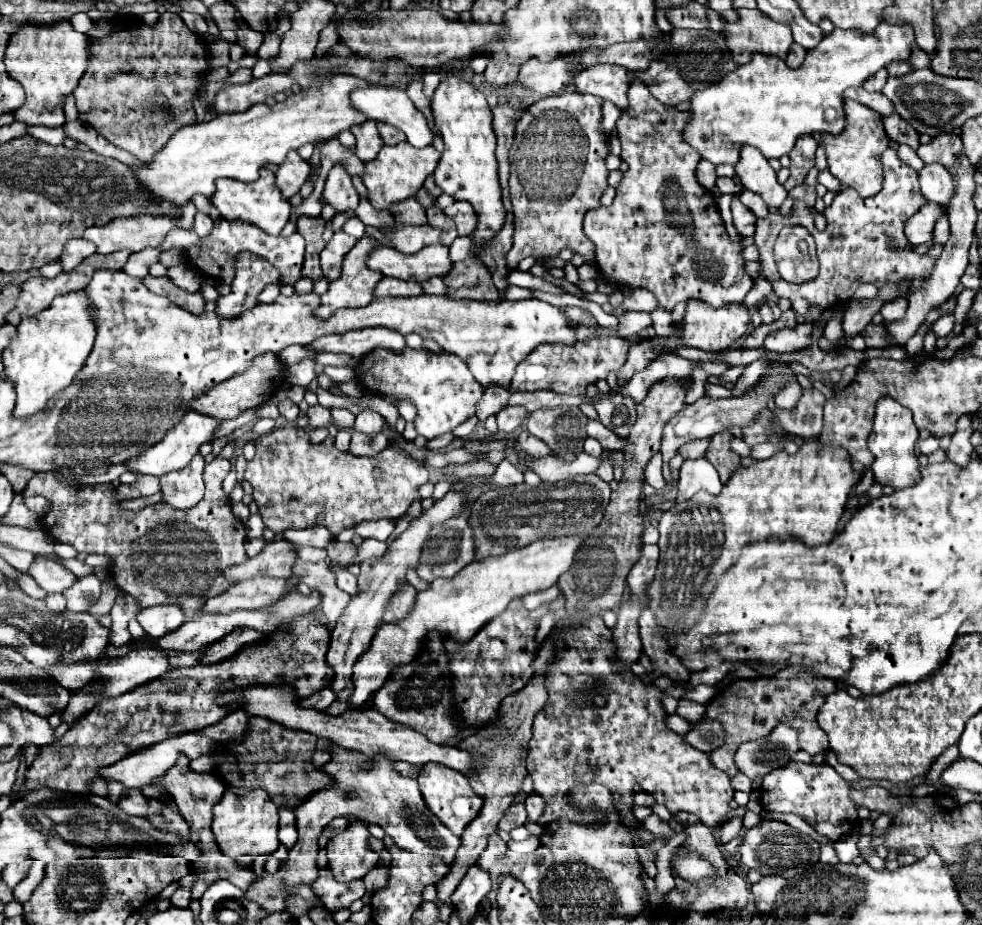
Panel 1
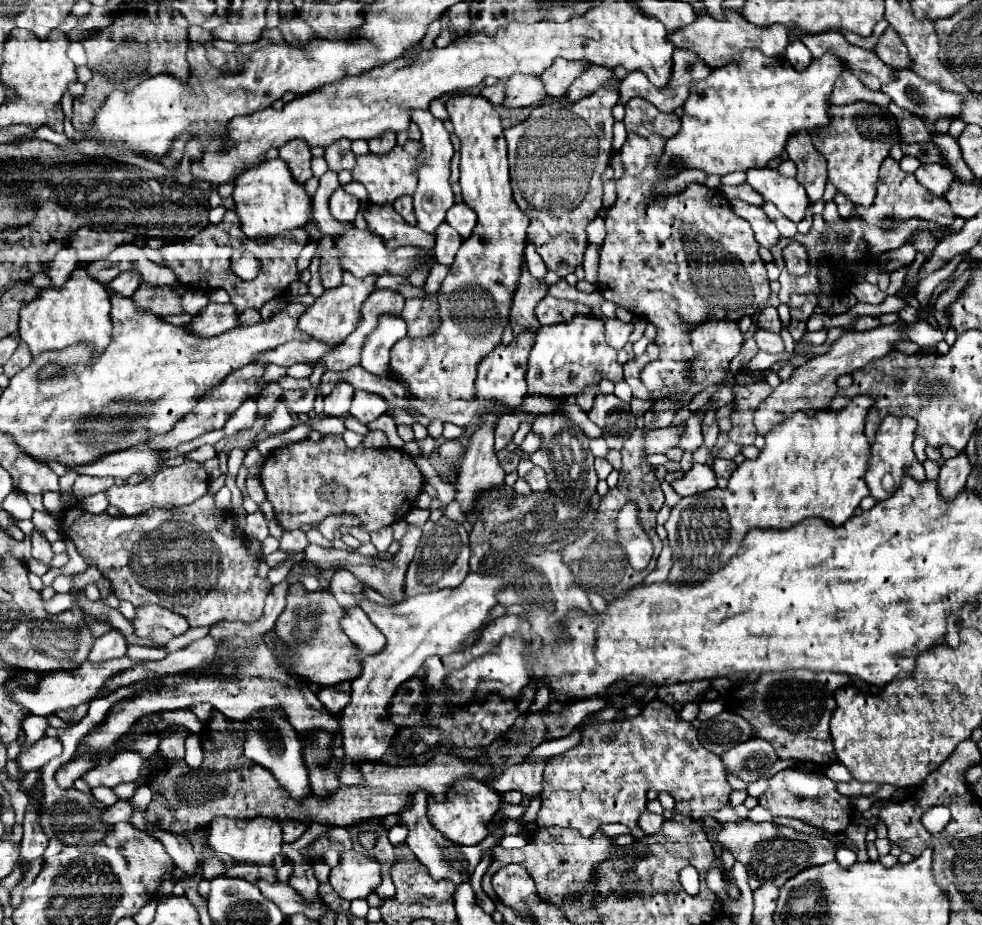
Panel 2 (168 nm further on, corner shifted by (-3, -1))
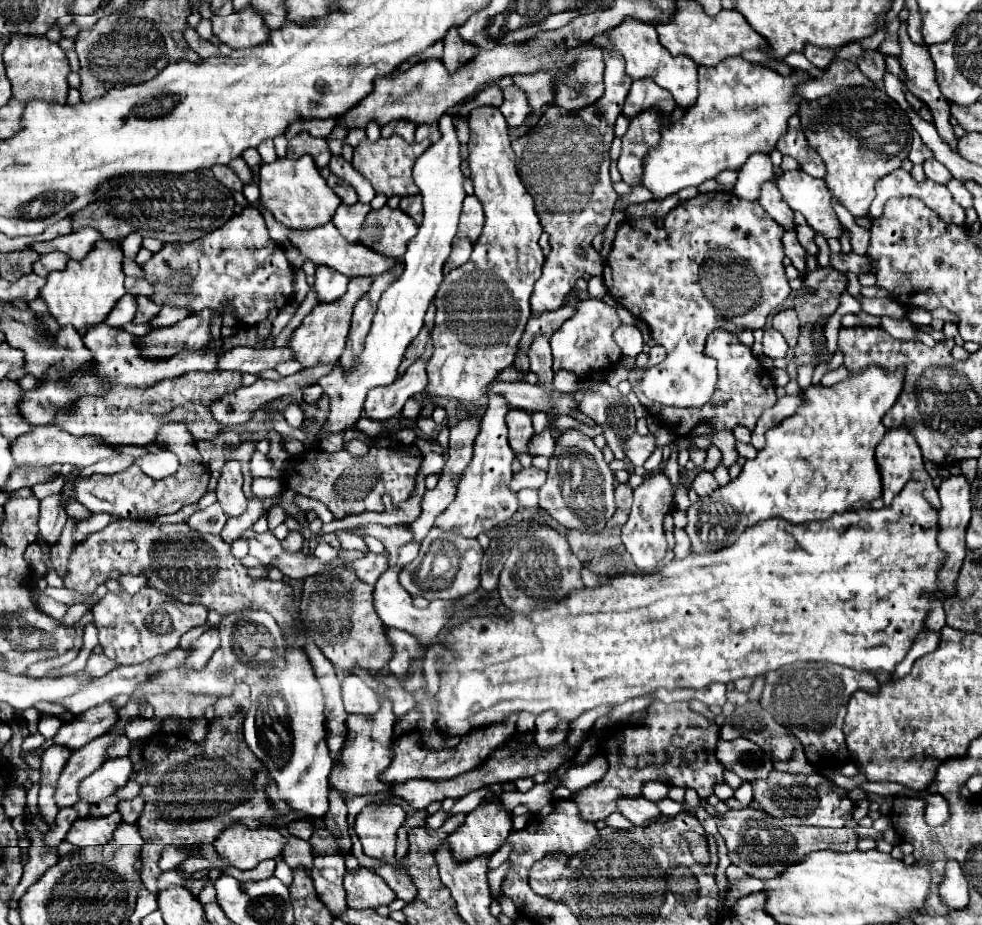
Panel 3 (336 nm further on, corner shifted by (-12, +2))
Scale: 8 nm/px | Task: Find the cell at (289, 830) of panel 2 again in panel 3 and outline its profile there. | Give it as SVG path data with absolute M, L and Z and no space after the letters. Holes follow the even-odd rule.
M299 819L299 821L289 825L289 833L297 833L301 839L309 841L311 835L313 835L313 825L309 821L305 821L305 819Z

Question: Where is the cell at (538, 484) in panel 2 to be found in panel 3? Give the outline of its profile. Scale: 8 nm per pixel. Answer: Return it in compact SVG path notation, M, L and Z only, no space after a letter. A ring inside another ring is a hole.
M529 467L529 469L521 469L517 473L513 473L513 479L511 479L511 485L509 489L511 491L521 491L521 489L539 489L543 483L545 483L547 475L545 471L537 469L537 467Z

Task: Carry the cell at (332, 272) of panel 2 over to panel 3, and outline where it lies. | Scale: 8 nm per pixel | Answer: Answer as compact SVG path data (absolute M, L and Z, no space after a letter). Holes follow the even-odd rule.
M323 265L317 267L315 271L315 283L313 283L313 291L317 295L319 303L331 303L337 301L337 297L341 297L347 291L347 283L349 279L333 269L325 269Z

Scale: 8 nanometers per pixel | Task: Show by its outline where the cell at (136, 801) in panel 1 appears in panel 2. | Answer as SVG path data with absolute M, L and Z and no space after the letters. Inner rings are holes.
M118 800L114 806L106 808L106 814L104 814L104 822L108 824L116 824L116 822L130 822L132 820L132 804L130 800Z

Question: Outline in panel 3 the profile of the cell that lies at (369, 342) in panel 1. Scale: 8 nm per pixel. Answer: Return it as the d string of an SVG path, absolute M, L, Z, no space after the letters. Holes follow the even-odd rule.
M233 347L217 357L217 371L239 371L239 373L261 373L273 369L277 363L291 361L293 353L289 347L281 349L251 349Z

